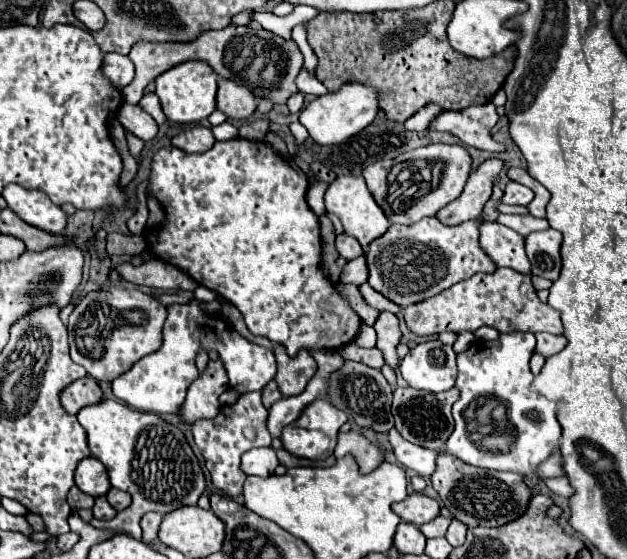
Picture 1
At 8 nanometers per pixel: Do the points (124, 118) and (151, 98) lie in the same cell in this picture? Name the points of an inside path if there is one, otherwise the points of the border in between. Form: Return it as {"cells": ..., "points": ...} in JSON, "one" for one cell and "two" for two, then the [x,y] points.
{"cells":"two","points":[[138,105],[145,112],[147,112],[147,114],[150,114],[159,126]]}

